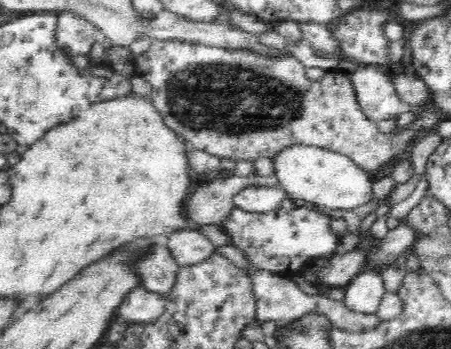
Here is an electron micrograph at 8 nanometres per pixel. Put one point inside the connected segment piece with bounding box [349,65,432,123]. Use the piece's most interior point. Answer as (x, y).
(377, 98)

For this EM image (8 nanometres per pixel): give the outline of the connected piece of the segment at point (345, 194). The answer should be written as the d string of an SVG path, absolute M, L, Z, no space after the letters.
M294 145L282 150L272 160L276 169L276 178L279 180L278 186L294 200L305 200L316 207L356 210L358 206L366 206L372 198L374 199L373 176L343 154L312 145Z

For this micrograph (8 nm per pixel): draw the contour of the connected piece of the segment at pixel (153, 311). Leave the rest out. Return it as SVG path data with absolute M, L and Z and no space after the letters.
M143 286L136 288L118 308L121 321L128 324L150 323L165 312L165 298L146 291Z

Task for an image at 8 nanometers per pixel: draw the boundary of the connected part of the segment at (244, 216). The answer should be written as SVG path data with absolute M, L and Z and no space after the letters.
M235 206L222 229L258 270L278 274L295 268L301 270L336 252L340 240L332 232L330 220L329 215L306 206L296 207L290 212L278 208L263 213L246 212Z

